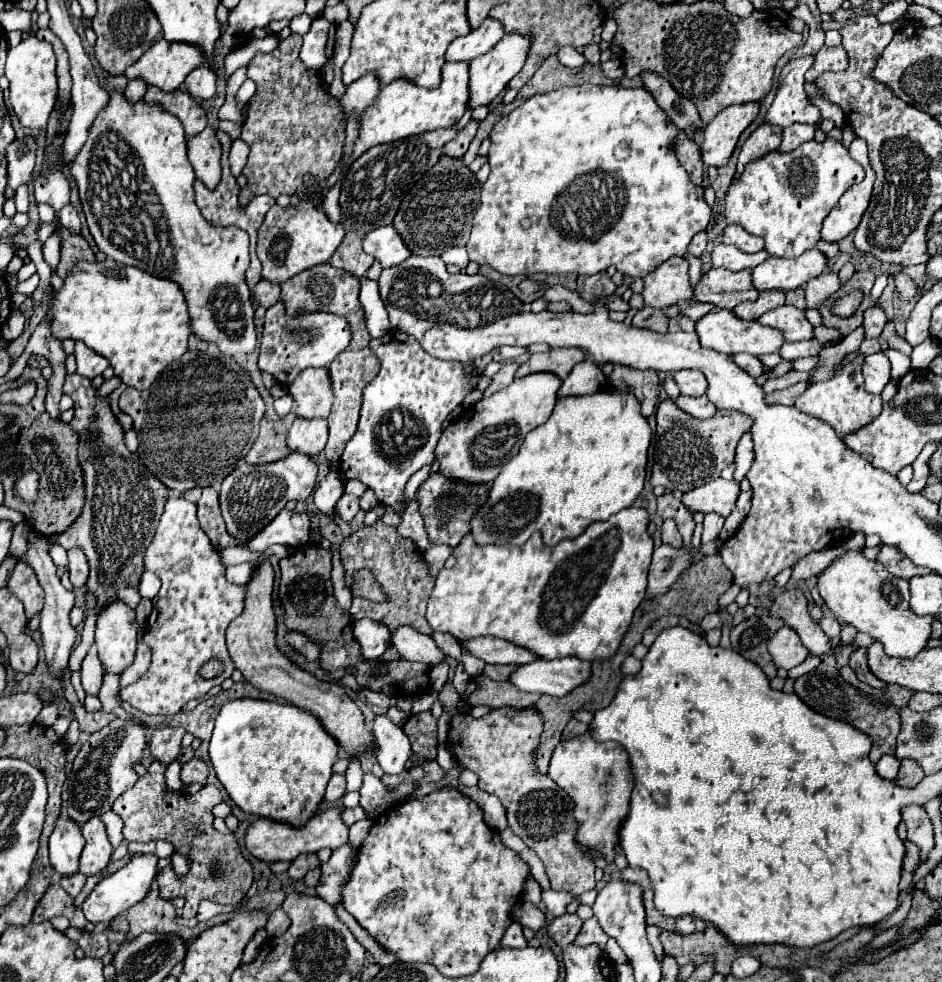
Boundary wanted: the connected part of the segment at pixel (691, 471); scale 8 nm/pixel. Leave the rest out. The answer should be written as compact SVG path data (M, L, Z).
M663 400L657 408L657 444L653 454L651 478L653 486L665 486L667 490L689 492L699 484L707 484L719 478L721 470L735 458L737 442L751 430L753 420L735 410L717 410L713 418L697 420L679 410L675 402Z

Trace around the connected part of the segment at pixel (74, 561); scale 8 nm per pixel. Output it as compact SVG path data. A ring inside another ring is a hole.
M79 548L69 550L69 570L71 570L73 588L85 586L87 576L89 576L89 564L87 564L87 558L83 556L83 552Z

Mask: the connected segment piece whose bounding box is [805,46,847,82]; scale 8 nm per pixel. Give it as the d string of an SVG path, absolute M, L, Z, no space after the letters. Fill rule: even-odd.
M823 46L815 60L813 60L813 66L807 70L805 74L805 80L809 82L815 82L815 78L825 72L825 70L833 70L833 72L841 72L847 68L847 52L841 48L841 46L833 46L833 48L827 48Z

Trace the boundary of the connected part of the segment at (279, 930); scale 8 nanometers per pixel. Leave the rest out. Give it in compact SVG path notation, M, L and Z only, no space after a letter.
M277 908L277 910L269 916L267 922L269 922L269 924L267 924L265 928L267 928L267 934L269 934L269 936L281 936L281 934L285 934L287 928L289 928L289 916L287 916L281 908Z

